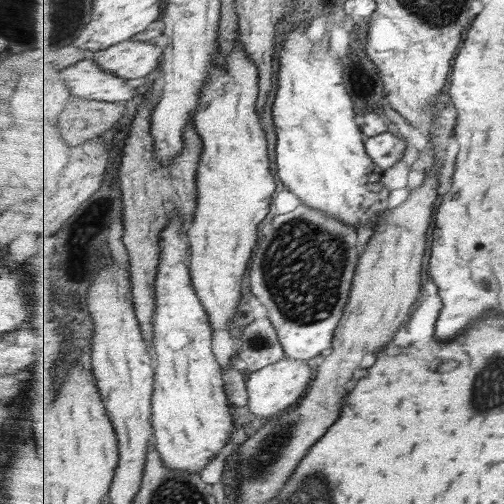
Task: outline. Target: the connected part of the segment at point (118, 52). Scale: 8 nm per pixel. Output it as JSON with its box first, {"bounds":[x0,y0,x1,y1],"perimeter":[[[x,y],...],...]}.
{"bounds":[91,39,164,79],"perimeter":[[[131,39],[117,43],[105,50],[97,51],[91,56],[110,73],[123,79],[144,77],[161,66],[164,49],[151,42]]]}

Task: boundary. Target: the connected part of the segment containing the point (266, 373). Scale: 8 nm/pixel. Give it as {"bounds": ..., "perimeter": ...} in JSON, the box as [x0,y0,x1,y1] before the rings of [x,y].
{"bounds":[246,356,313,418],"perimeter":[[[285,356],[275,364],[255,372],[247,373],[246,385],[249,393],[249,408],[258,418],[274,418],[304,398],[309,384],[313,382],[313,370],[307,361]]]}

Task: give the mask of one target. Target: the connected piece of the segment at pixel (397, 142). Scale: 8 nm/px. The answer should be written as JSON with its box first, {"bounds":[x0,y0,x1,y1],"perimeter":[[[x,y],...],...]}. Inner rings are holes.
{"bounds":[366,131,407,170],"perimeter":[[[387,131],[368,138],[366,140],[366,149],[375,164],[389,170],[405,158],[405,148],[407,148],[405,144],[406,141],[403,141],[397,133]]]}

